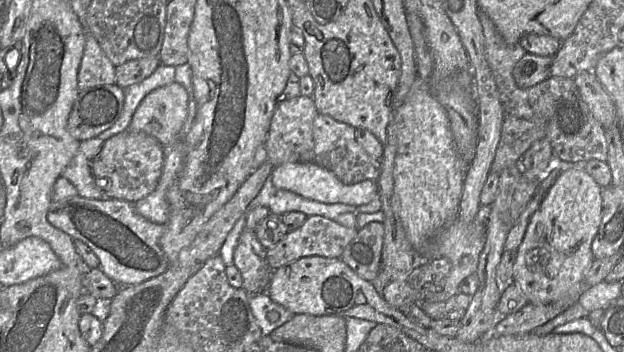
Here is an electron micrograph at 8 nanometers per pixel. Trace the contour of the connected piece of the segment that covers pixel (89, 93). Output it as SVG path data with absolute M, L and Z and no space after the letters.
M116 84L79 91L67 120L67 131L77 140L95 138L121 116L124 90Z

